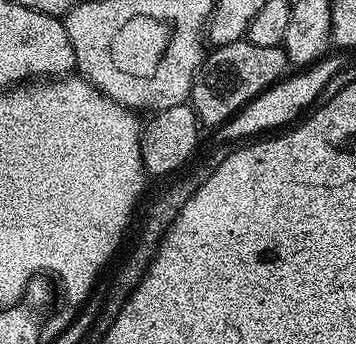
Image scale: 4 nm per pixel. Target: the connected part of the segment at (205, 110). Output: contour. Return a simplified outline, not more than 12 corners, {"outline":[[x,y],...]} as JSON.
{"outline":[[283,45],[217,46],[192,81],[201,127],[219,128],[285,77]]}

